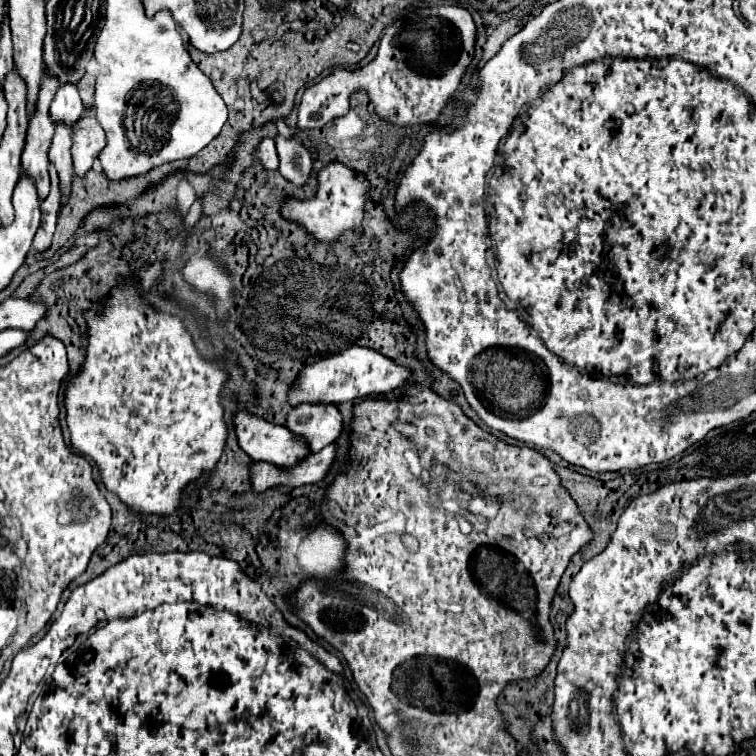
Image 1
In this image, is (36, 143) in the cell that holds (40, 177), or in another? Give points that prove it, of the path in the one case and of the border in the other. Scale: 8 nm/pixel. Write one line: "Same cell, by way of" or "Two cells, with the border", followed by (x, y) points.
Same cell, by way of (37, 176)

